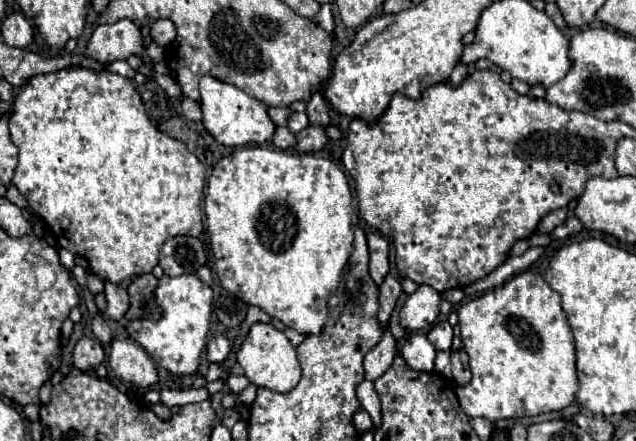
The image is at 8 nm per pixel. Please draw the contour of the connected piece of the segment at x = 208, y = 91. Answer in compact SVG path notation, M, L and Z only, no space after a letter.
M209 74L201 78L201 114L203 114L203 126L207 132L225 146L243 146L243 144L263 144L269 142L273 136L275 124L271 122L267 114L267 106L249 94L245 94L241 88L221 82Z

